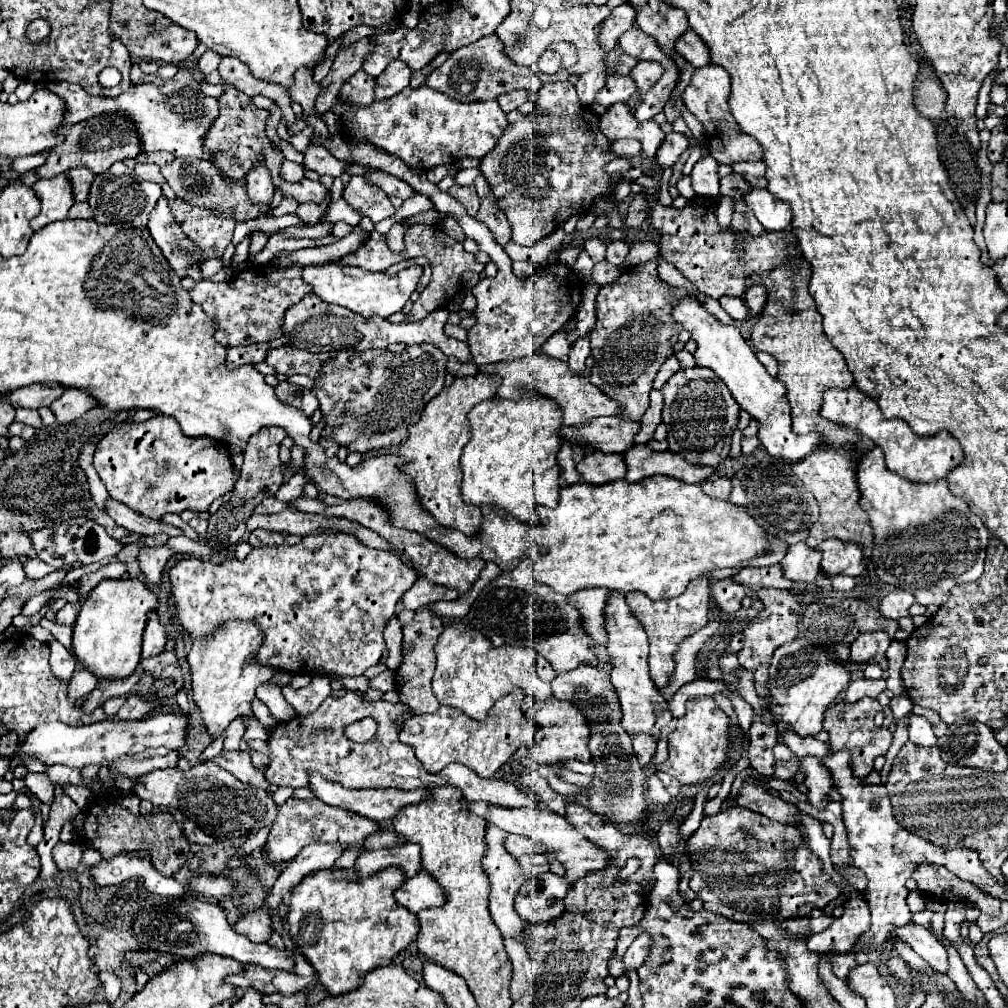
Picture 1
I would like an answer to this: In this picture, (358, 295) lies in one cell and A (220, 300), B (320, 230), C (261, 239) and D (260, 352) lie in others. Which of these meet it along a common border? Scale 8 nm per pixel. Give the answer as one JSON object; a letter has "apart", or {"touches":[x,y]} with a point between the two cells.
{"A":{"touches":[305,281]},"B":"apart","C":"apart","D":"apart"}

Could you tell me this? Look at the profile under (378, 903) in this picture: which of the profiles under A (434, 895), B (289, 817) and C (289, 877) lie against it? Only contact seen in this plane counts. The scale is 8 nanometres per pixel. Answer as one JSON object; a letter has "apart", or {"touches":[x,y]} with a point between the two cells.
{"A":{"touches":[399,903]},"B":{"touches":[342,868]},"C":{"touches":[308,874]}}

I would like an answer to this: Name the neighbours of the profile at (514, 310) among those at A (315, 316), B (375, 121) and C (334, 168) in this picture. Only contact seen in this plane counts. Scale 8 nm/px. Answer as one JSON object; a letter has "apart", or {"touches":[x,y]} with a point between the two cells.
{"A":{"touches":[469,350]},"B":{"touches":[387,153]},"C":{"touches":[360,164]}}

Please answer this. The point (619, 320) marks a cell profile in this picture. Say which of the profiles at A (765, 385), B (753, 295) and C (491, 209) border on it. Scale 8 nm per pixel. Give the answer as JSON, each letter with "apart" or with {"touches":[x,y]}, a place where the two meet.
{"A":{"touches":[673,317]},"B":"apart","C":"apart"}

